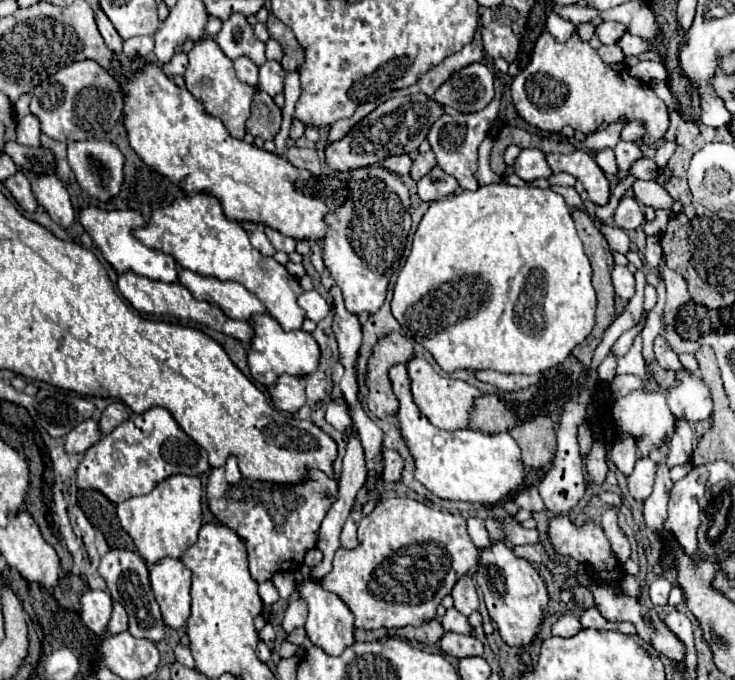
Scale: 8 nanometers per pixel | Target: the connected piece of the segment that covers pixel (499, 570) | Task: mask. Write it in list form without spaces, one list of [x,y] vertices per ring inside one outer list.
[[[495,543],[493,547],[481,551],[477,583],[483,591],[483,599],[487,603],[489,615],[495,621],[503,641],[509,647],[531,645],[539,635],[541,623],[547,615],[547,603],[549,603],[545,581],[533,569],[533,565],[525,559],[515,557],[507,545]]]

